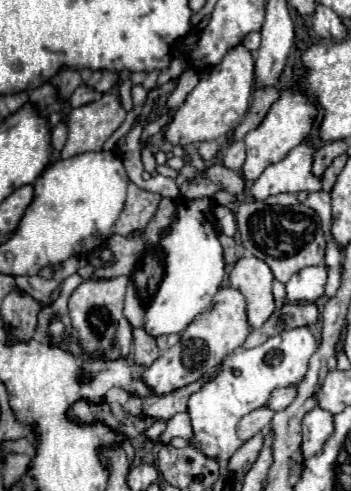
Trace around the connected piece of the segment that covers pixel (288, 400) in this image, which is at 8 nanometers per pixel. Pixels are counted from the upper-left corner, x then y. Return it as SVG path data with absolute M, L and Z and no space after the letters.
M296 384L288 386L288 388L276 388L272 390L272 396L266 404L266 408L272 408L272 410L284 410L288 404L292 404L292 400L296 398Z

